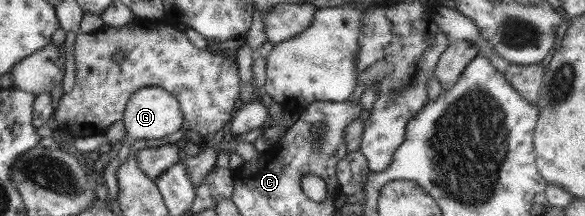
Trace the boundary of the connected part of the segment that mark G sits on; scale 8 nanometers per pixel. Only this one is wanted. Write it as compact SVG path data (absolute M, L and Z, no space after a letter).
M145 87L134 90L123 110L121 122L127 136L133 140L146 140L150 144L160 143L178 136L182 132L182 116L176 98L159 87Z

